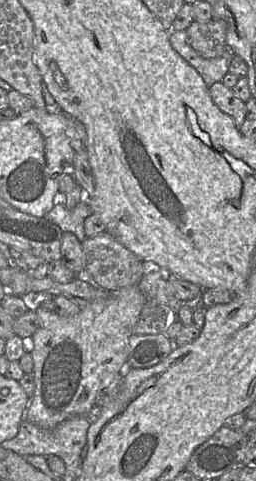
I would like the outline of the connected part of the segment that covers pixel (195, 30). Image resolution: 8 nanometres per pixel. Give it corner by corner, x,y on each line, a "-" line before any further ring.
222,19
193,21
186,29
187,42
203,58
217,58
229,50
226,44
227,29
228,23

